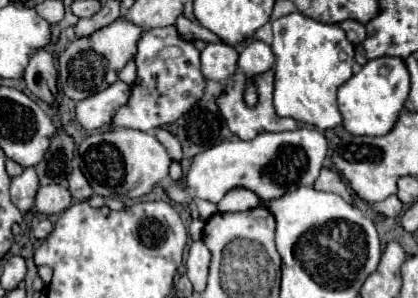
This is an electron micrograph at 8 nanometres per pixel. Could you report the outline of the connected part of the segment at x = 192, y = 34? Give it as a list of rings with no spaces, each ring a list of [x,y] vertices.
[[[179,16],[177,18],[177,30],[179,30],[179,34],[181,34],[181,38],[185,38],[185,40],[203,40],[203,42],[219,42],[219,38],[211,32],[211,30],[207,30],[207,28],[203,28],[197,20],[189,20],[189,18],[185,18],[185,16]]]

